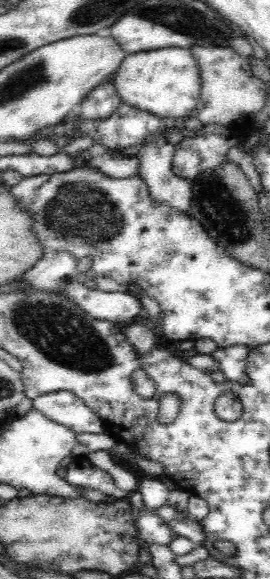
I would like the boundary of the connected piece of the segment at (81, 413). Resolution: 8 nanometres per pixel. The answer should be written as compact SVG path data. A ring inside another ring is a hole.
M70 391L44 393L32 399L32 407L51 421L78 433L103 433L104 423L82 399Z

